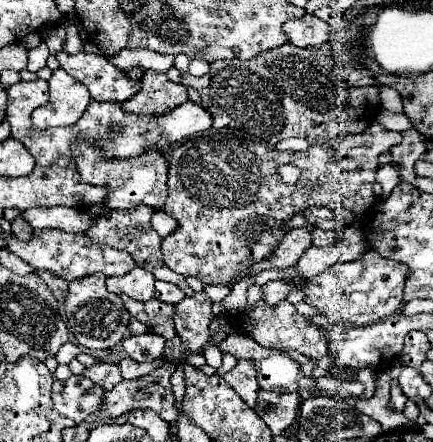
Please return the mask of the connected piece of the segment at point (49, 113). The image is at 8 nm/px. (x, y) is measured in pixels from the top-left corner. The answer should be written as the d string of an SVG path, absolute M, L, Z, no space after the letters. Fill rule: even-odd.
M53 70L49 78L49 102L33 111L34 126L47 129L75 124L91 102L85 86L65 70Z

